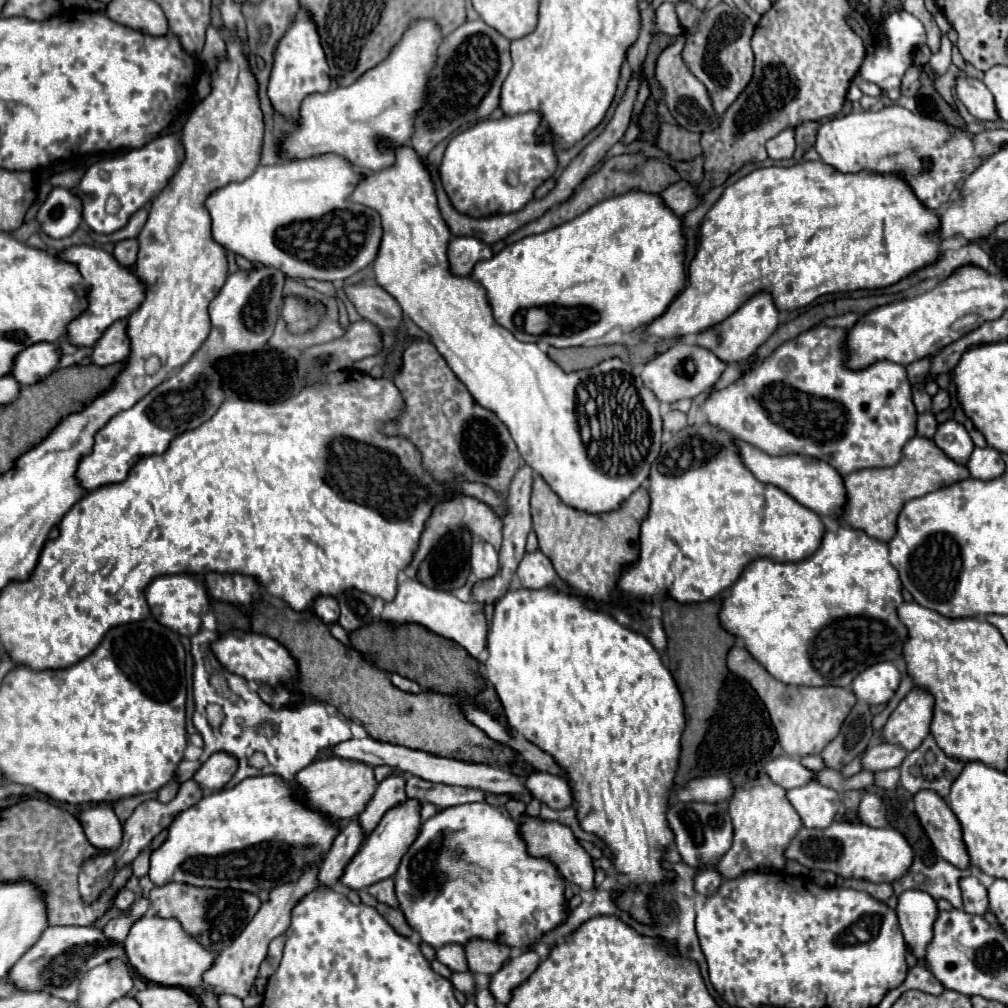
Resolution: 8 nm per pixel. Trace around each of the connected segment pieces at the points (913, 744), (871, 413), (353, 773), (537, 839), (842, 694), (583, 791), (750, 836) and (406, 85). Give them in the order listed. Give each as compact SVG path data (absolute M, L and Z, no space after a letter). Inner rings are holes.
M913 688L893 710L887 724L881 730L885 742L899 744L907 752L913 752L929 734L933 720L933 696L929 690Z
M819 324L797 338L787 340L769 358L765 358L763 364L751 368L729 388L719 390L705 400L701 408L707 414L707 422L771 456L801 454L823 460L841 476L865 468L895 466L903 456L903 446L917 434L917 410L907 370L905 366L889 360L879 360L863 370L845 366L847 334L847 328Z
M345 758L315 760L297 774L295 782L301 786L299 794L307 798L307 806L327 814L333 820L357 818L365 810L367 802L373 798L373 792L377 788L373 766Z
M521 816L521 834L527 844L527 850L531 856L545 856L551 862L555 862L557 870L567 882L577 884L581 890L593 890L595 886L595 868L593 858L587 854L587 850L579 844L571 828L559 824L559 822L545 822L545 820L533 820L529 816Z
M733 646L729 650L727 666L733 674L745 678L759 698L765 702L771 722L777 730L779 742L785 754L801 758L809 754L821 754L821 750L839 734L841 724L849 716L857 698L849 688L811 688L811 686L789 686L775 680L743 646Z
M519 588L519 590L509 590L505 596L501 596L495 602L495 612L491 618L491 626L487 630L487 652L489 658L485 662L485 678L495 686L501 704L505 708L507 722L513 730L517 730L521 736L525 736L529 742L551 754L557 764L567 772L569 784L573 790L575 806L577 806L577 818L581 822L581 828L585 832L597 834L611 850L613 850L613 866L617 872L617 878L623 886L619 892L627 892L627 896L619 896L619 904L623 904L623 910L627 910L635 920L647 924L647 916L643 916L643 888L653 888L655 884L673 878L671 872L667 872L661 866L663 860L663 850L671 844L671 830L667 828L667 820L663 820L663 812L667 812L667 788L671 788L675 770L679 764L679 750L681 750L681 732L685 728L685 718L683 718L683 700L677 690L677 684L667 666L663 664L659 652L653 648L653 644L635 630L629 630L621 626L611 614L605 614L601 610L593 610L587 606L587 602L575 594L565 594L555 588L541 588L541 590L531 590L531 588Z
M767 776L739 780L739 792L735 792L729 802L729 814L733 820L735 836L729 852L719 860L715 870L723 878L739 878L747 872L781 872L785 870L787 858L785 850L791 840L803 828L803 822L797 810L785 796L785 790L777 784L771 784Z
M421 18L409 24L401 40L391 48L387 58L367 70L357 82L347 88L335 88L325 94L311 94L301 104L301 124L291 130L291 136L283 142L283 154L289 158L311 158L321 154L339 154L347 158L355 168L363 172L379 172L395 164L395 150L407 146L413 136L413 122L417 112L427 104L429 72L437 64L437 48L443 42L441 28L431 18ZM381 140L389 140L389 148L379 148Z

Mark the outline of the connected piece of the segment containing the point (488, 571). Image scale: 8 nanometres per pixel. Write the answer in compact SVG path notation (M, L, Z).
M477 540L471 548L471 570L479 580L489 580L499 570L497 550L483 540Z

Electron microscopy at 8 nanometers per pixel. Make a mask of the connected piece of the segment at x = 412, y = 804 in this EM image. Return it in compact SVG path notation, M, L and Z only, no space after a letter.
M407 798L405 802L393 806L379 822L379 826L367 836L367 840L363 842L363 846L359 848L359 852L355 854L355 858L349 862L349 866L345 868L345 874L341 876L341 884L359 890L365 886L371 886L379 880L385 880L389 876L393 876L399 868L399 862L403 858L403 854L409 850L409 846L415 842L419 828L421 828L421 806L423 802L417 798Z

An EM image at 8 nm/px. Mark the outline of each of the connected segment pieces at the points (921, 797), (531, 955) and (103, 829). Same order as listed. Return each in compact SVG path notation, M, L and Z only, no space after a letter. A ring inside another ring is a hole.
M917 792L913 804L937 854L961 870L969 868L971 858L963 842L961 824L945 800L935 796L935 792Z
M529 950L513 956L497 974L493 974L489 982L489 992L495 998L495 1002L507 1004L511 1000L513 990L535 972L537 964L539 964L539 956L533 950Z
M95 806L95 808L83 810L79 816L79 822L85 830L87 840L97 850L119 848L123 838L123 828L111 806Z

